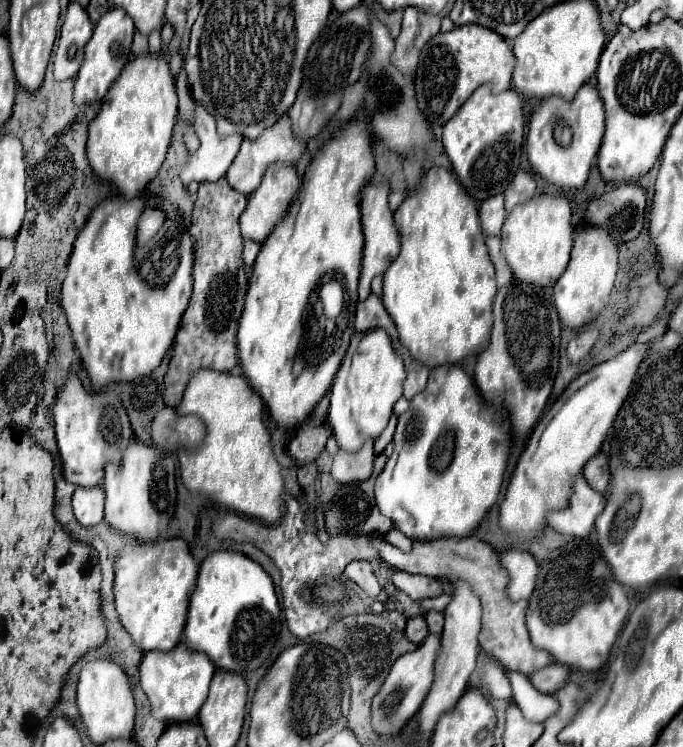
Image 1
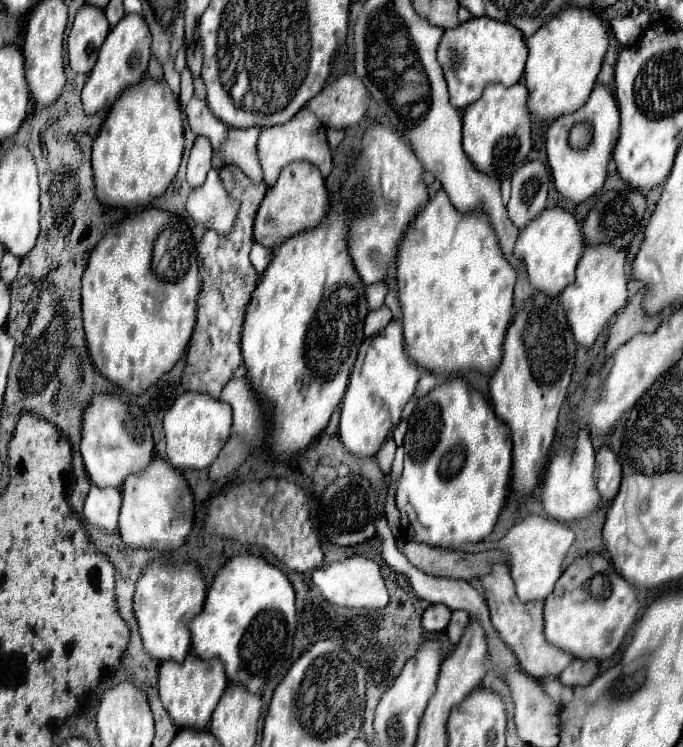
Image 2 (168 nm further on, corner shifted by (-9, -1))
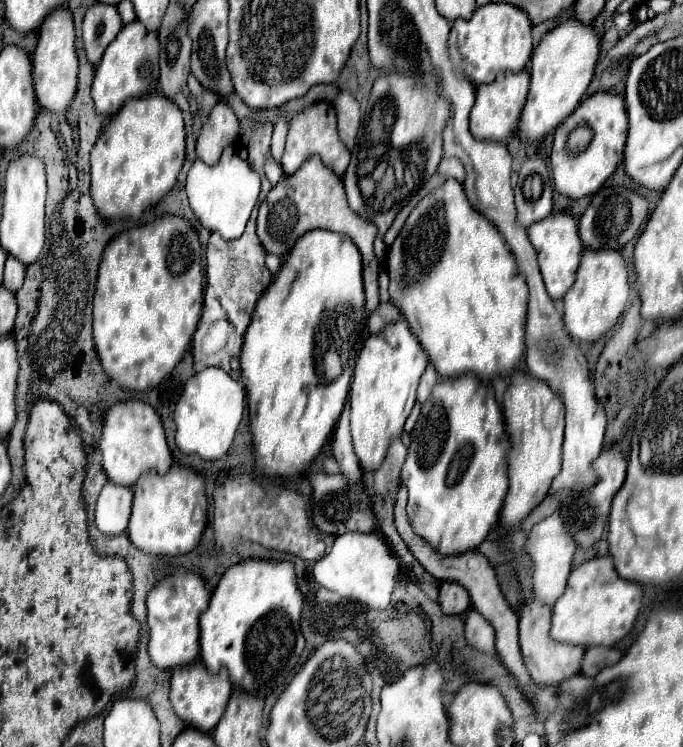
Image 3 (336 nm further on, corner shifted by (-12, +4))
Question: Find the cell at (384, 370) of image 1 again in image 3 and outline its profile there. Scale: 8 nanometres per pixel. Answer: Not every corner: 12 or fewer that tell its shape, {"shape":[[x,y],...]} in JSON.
{"shape":[[404,317],[366,339],[350,425],[362,469],[382,465],[427,354]]}

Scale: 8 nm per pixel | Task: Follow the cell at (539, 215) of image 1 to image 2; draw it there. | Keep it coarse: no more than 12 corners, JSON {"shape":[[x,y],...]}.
{"shape":[[559,206],[519,232],[529,282],[561,294],[575,278],[581,224]]}

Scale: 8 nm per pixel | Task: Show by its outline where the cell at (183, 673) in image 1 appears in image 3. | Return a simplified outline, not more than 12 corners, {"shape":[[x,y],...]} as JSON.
{"shape":[[194,665],[172,671],[174,713],[212,731],[228,705],[224,673]]}

